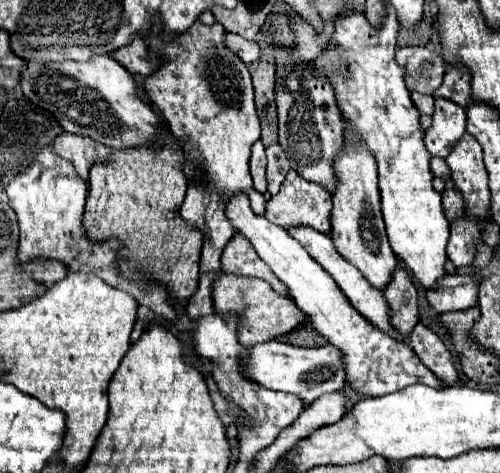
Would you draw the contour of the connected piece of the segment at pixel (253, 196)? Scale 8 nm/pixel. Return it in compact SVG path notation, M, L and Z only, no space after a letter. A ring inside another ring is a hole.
M249 188L249 190L247 190L247 196L249 196L249 200L251 200L251 210L253 210L255 214L263 214L263 212L265 212L265 198L263 198L263 194L257 192L255 188Z

